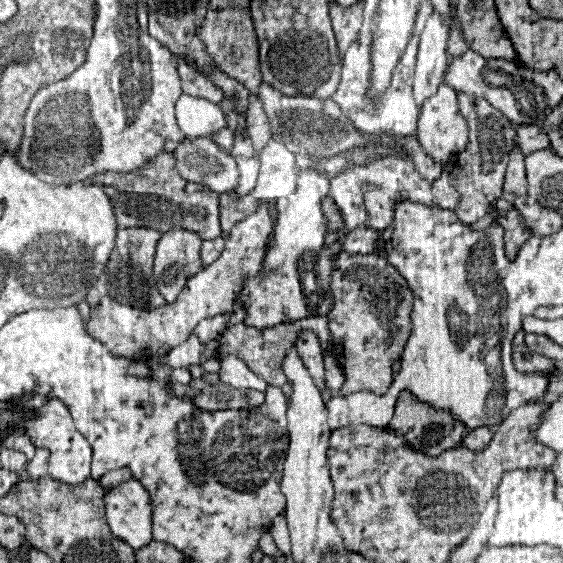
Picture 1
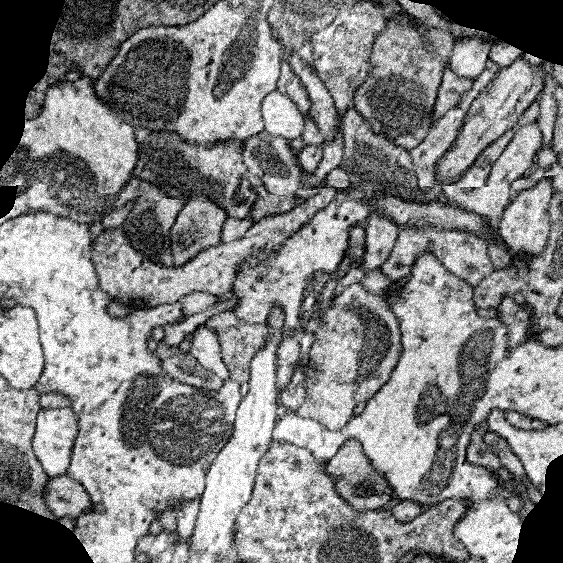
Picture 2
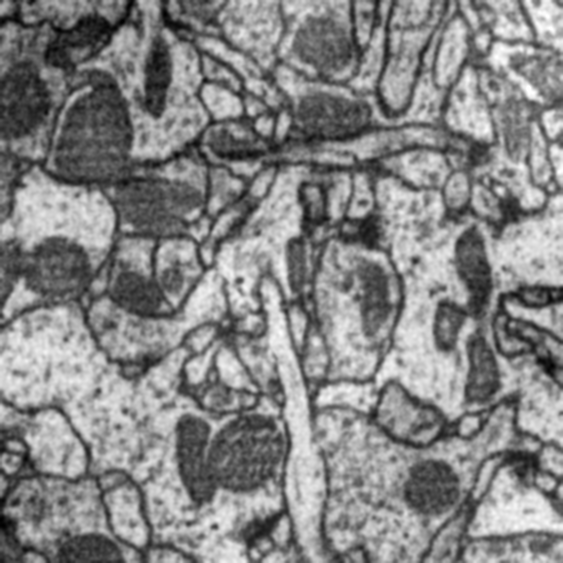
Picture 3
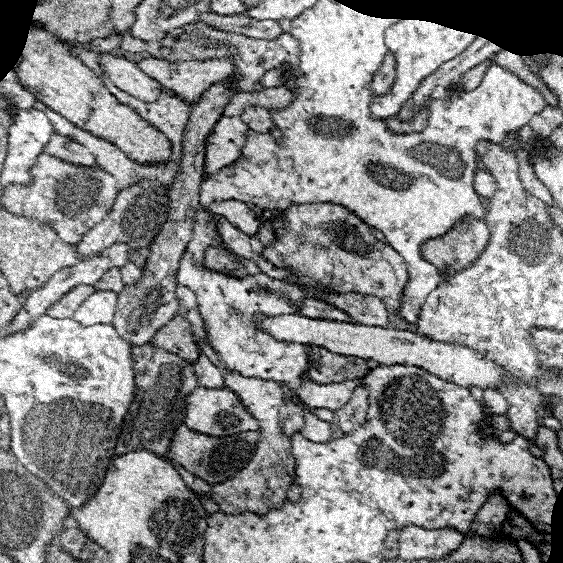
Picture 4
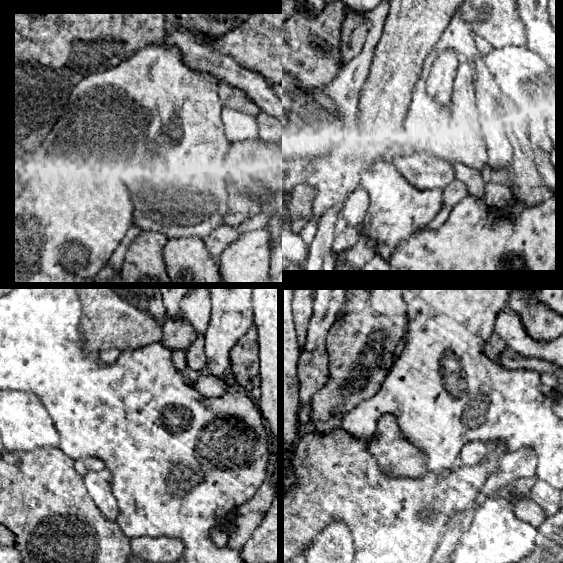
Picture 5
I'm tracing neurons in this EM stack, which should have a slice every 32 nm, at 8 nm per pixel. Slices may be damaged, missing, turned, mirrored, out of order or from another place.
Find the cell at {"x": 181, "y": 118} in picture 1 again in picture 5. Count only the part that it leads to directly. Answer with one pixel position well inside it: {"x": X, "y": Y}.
{"x": 239, "y": 127}

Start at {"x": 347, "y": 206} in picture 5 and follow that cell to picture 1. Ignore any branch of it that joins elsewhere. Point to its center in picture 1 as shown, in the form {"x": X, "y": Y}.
{"x": 391, "y": 180}

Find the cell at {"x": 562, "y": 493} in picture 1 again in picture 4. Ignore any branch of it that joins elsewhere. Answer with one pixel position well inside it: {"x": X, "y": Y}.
{"x": 560, "y": 137}

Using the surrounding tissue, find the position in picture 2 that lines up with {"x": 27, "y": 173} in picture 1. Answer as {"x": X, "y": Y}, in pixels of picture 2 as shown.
{"x": 103, "y": 100}

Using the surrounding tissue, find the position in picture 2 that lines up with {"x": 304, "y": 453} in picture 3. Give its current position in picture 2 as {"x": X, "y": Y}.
{"x": 241, "y": 451}

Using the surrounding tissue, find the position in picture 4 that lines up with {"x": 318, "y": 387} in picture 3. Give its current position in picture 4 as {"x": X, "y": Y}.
{"x": 396, "y": 314}

